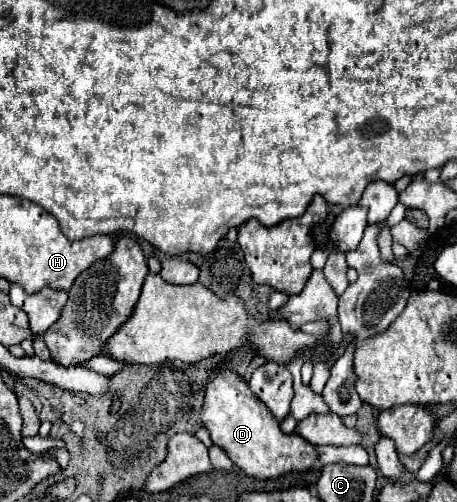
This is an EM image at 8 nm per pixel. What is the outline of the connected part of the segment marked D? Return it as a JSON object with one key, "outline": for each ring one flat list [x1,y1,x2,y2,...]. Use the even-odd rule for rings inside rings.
{"outline":[[220,368,212,372,206,384,206,400,202,408,204,426,210,430,210,438,220,446,230,460,244,470,248,476,268,480,278,478,286,472,302,472,316,464,316,446,306,442,302,436,282,432,278,420,260,402,248,384,232,370]]}

